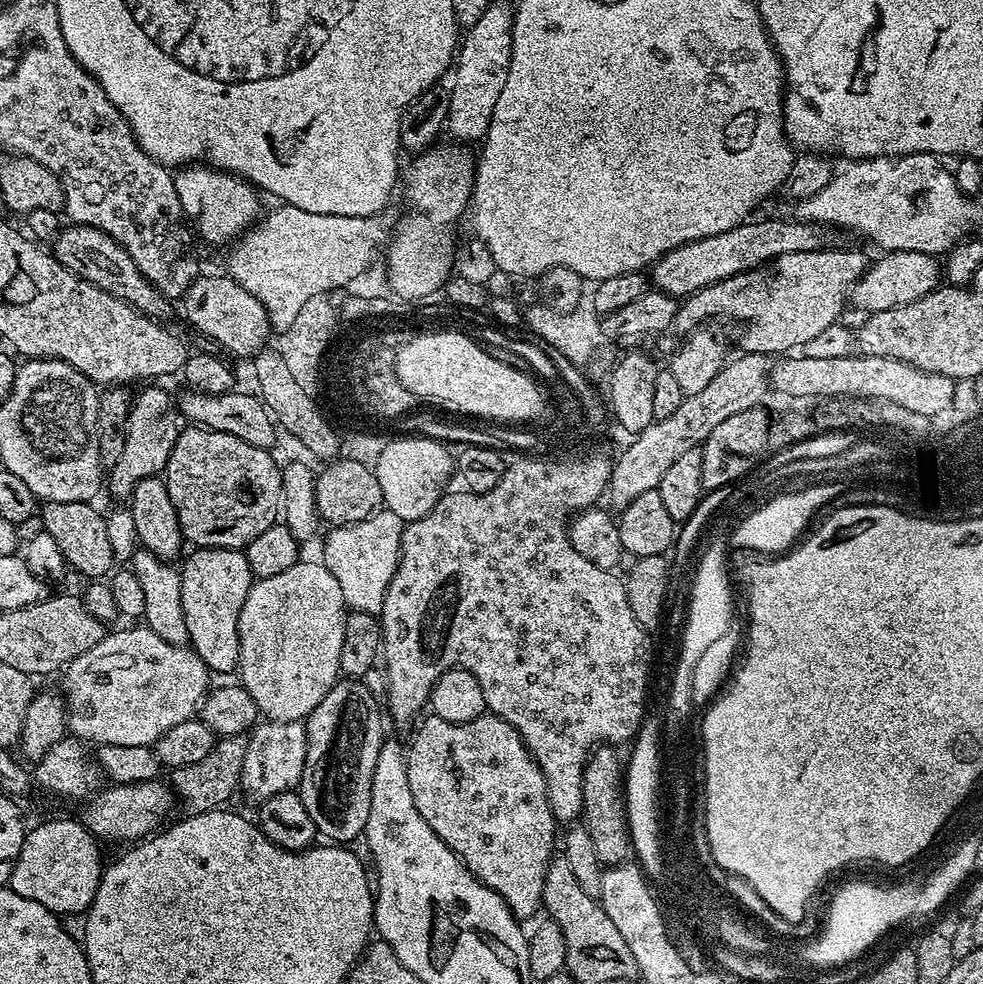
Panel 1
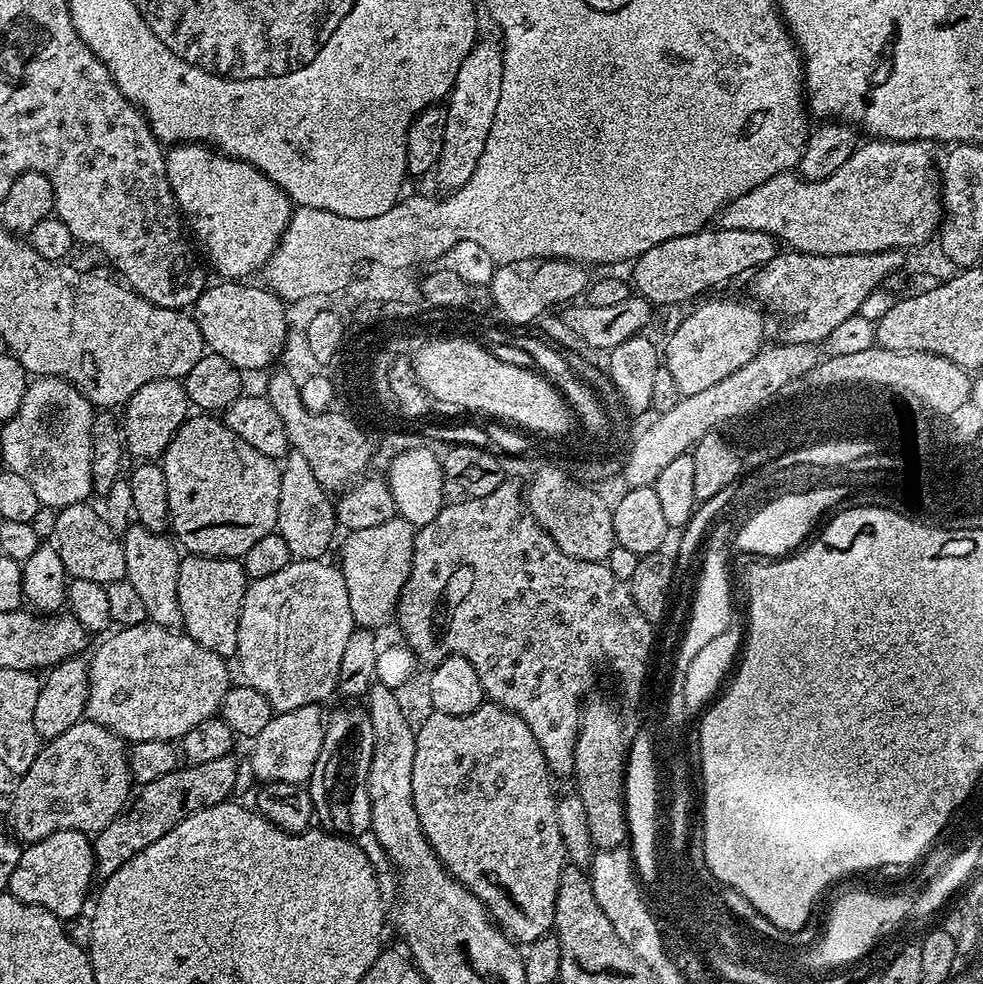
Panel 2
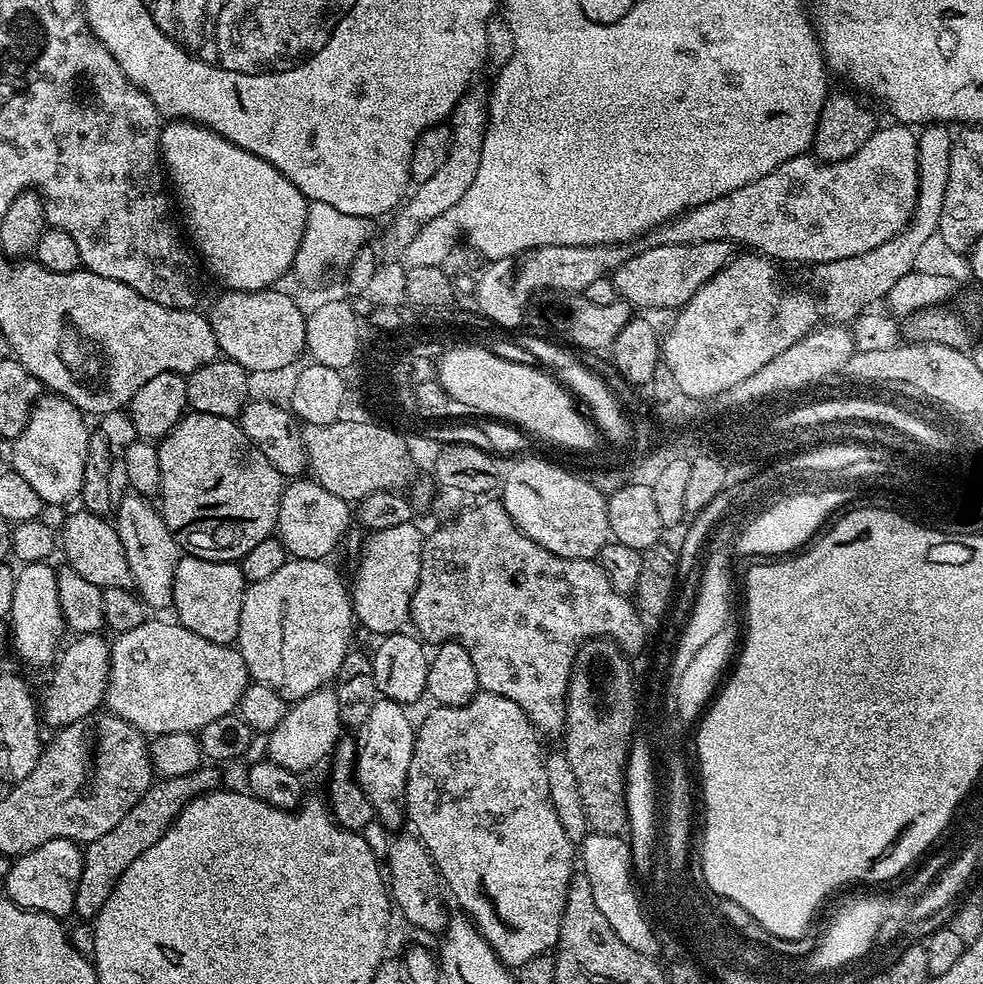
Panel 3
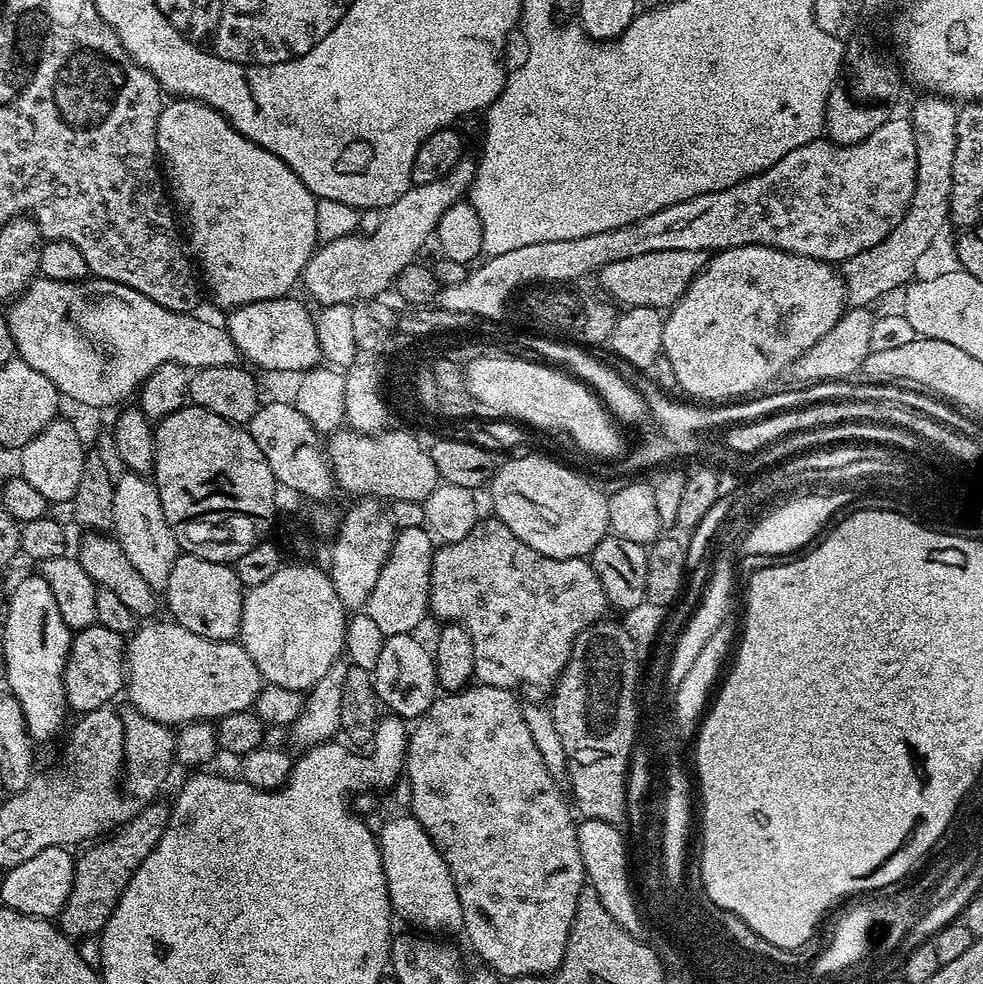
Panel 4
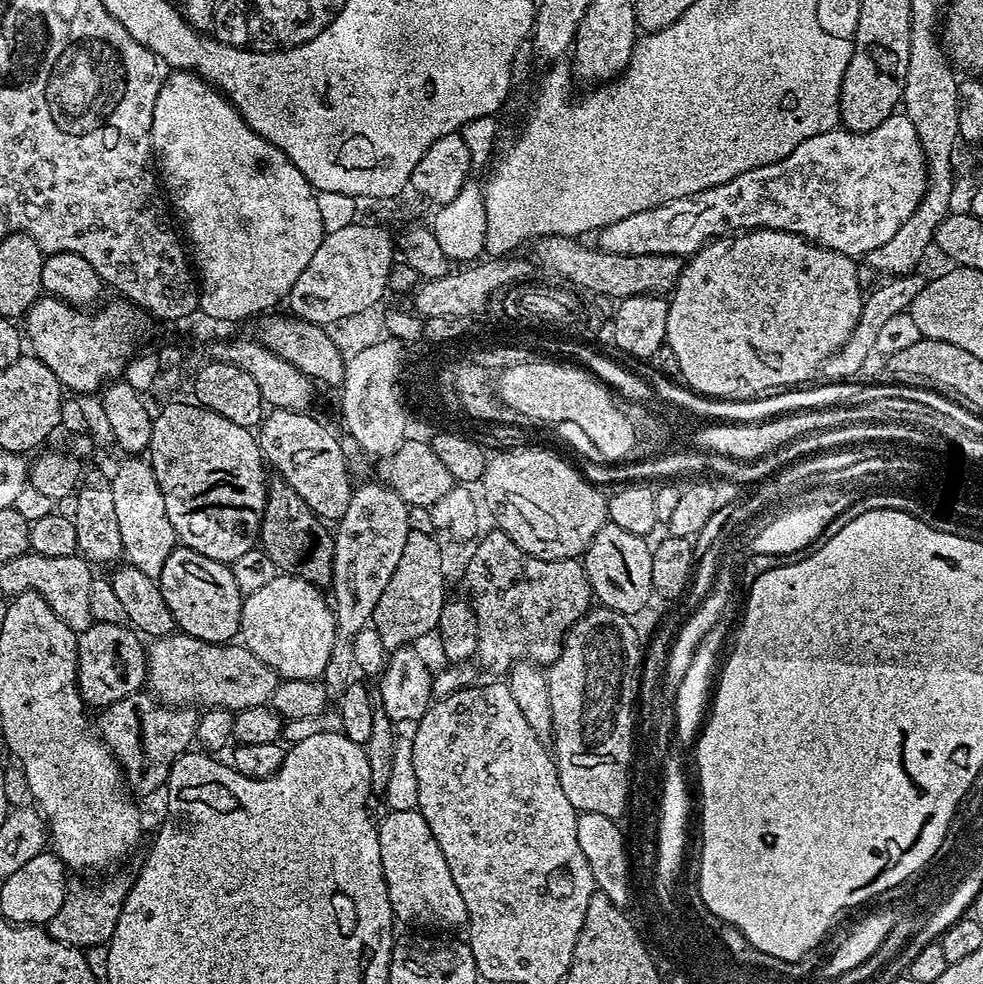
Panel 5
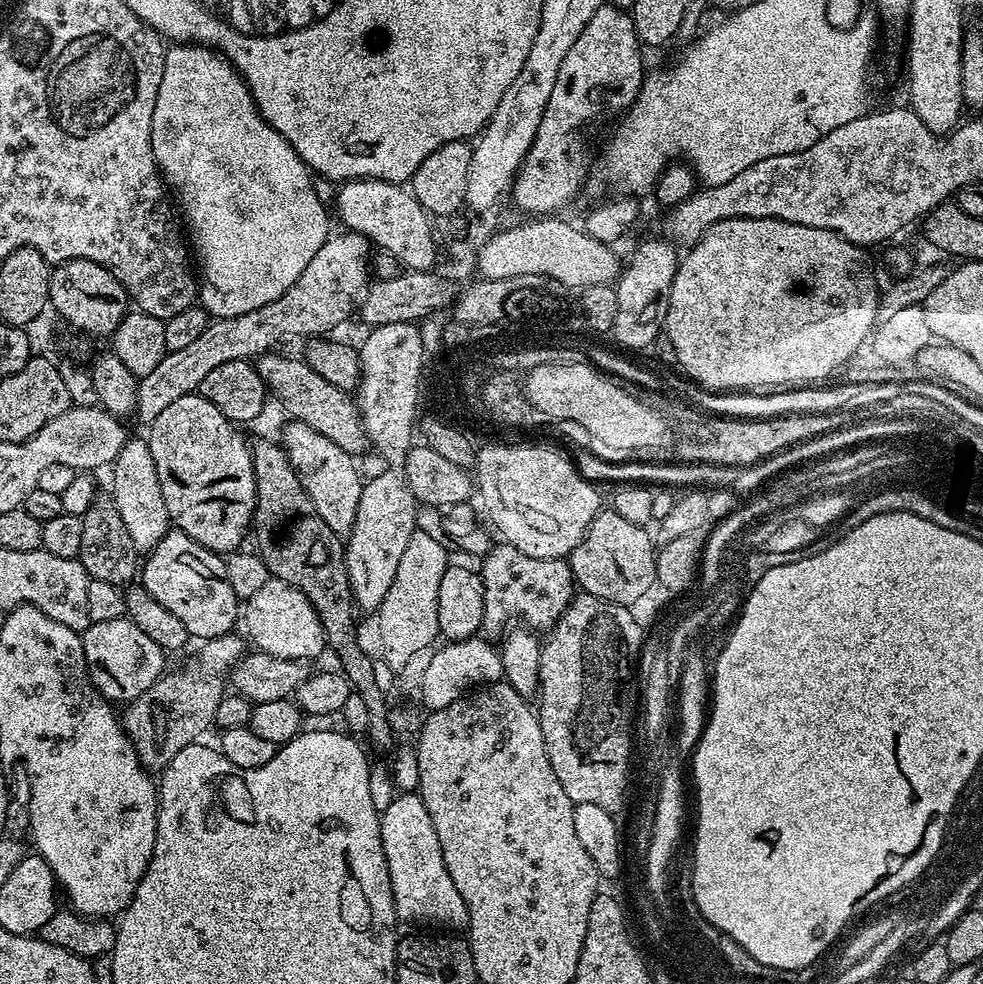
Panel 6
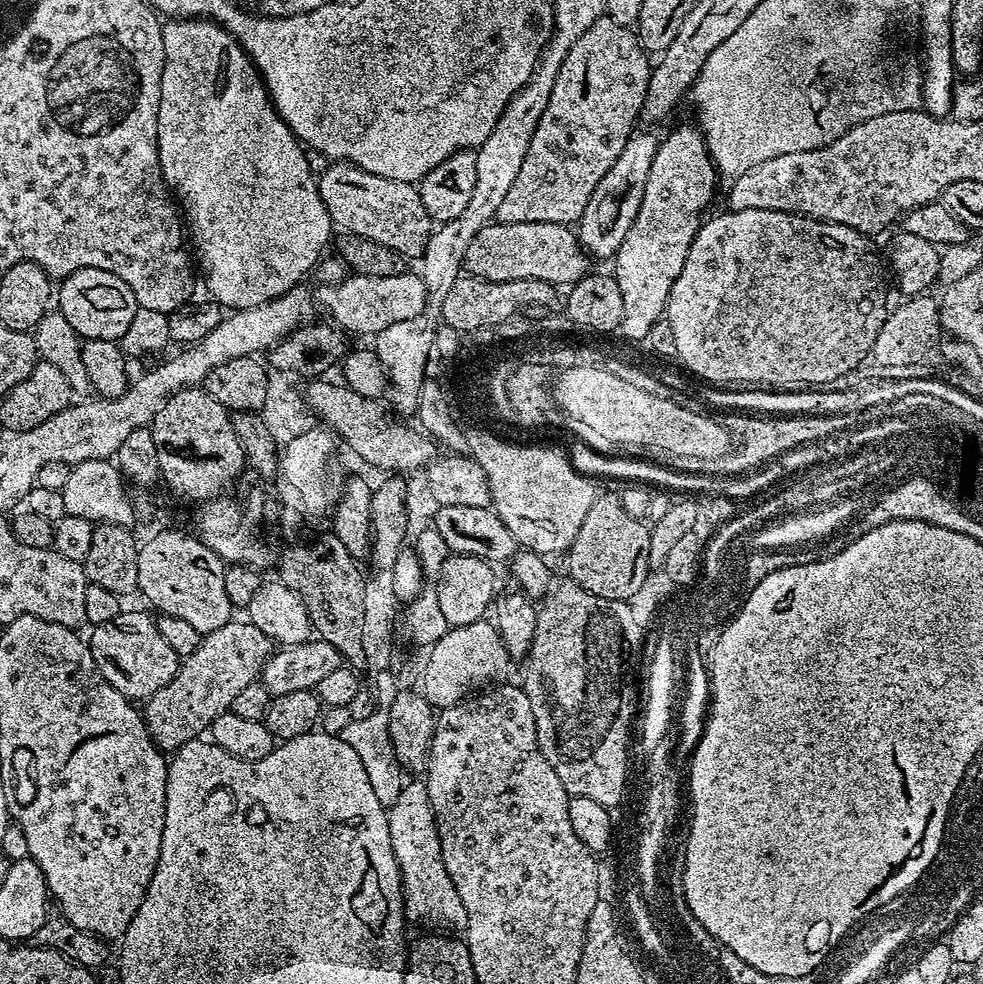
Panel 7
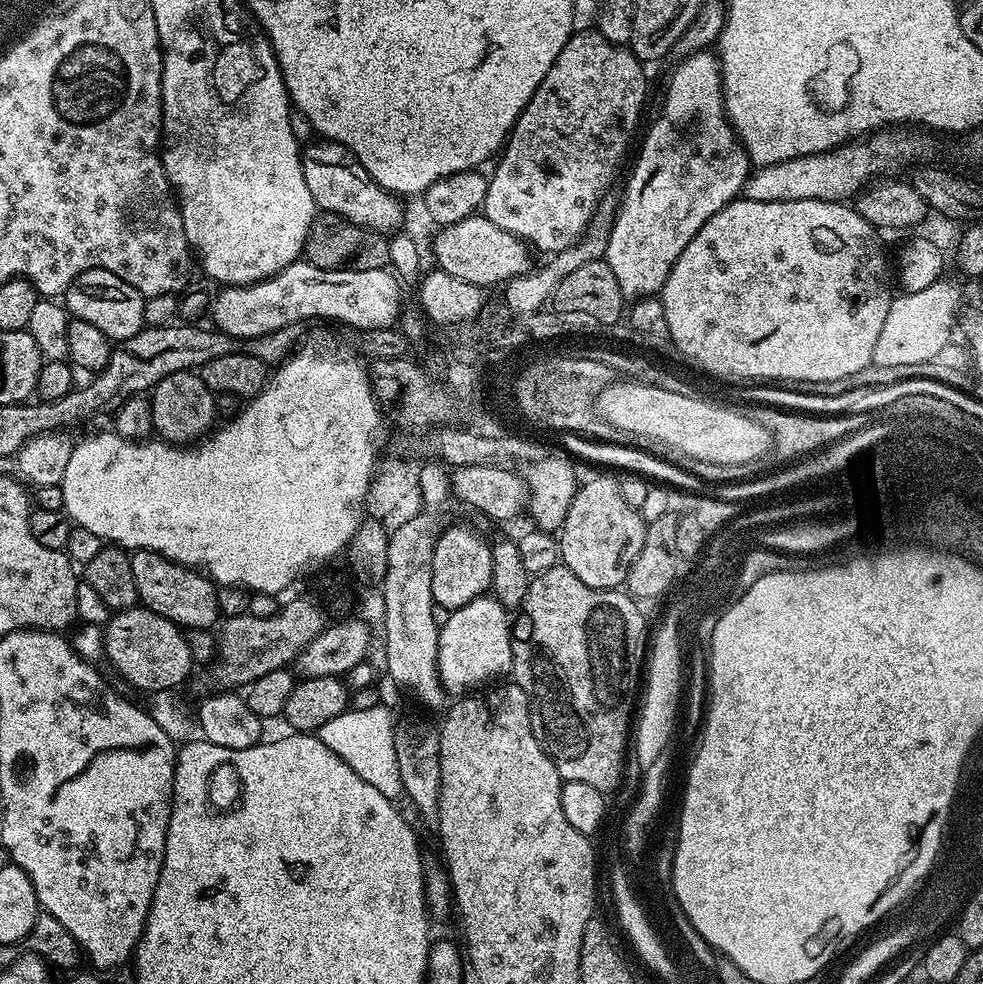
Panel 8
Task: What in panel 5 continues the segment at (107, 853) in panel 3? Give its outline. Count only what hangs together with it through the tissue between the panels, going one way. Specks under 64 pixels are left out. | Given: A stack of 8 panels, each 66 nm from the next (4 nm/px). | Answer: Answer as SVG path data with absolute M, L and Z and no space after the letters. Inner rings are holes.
M129 875L108 876L97 884L73 883L62 902L62 910L58 910L58 914L54 914L54 918L50 918L46 925L48 935L81 950L96 948L99 944L100 947L107 945L118 926L118 914L122 914L122 905L132 889L132 882L133 877Z

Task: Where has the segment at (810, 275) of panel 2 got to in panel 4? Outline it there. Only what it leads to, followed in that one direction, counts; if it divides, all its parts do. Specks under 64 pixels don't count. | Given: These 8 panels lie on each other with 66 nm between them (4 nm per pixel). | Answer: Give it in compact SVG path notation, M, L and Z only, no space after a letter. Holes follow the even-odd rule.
M924 94L921 97L910 115L916 164L910 206L898 226L882 242L843 261L840 272L846 283L846 300L851 307L869 307L884 294L905 287L915 277L916 263L921 253L949 223L958 108L953 101L942 96Z

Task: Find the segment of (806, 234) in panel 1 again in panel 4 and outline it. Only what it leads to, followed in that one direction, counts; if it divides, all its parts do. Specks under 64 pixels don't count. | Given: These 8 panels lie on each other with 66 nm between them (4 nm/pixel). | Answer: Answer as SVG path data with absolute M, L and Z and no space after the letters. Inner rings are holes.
M656 250L647 254L640 254L635 258L624 258L619 262L612 262L609 266L604 266L600 273L597 273L597 280L600 280L601 286L611 295L613 301L616 301L623 307L634 308L656 308L665 311L671 309L673 305L680 300L682 294L691 282L708 264L709 253L696 250Z

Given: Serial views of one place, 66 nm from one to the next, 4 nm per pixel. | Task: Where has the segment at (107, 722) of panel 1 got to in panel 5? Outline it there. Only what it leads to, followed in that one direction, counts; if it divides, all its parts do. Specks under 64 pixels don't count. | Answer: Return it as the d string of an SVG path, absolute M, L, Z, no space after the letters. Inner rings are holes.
M173 634L171 636L162 636L153 639L146 648L148 654L148 678L146 681L147 687L151 689L157 700L161 704L170 704L173 708L191 708L193 706L199 706L201 709L207 710L210 708L228 708L233 714L246 710L247 708L253 708L254 706L262 706L268 704L272 699L272 695L275 692L275 688L278 683L278 675L266 662L262 662L246 648L243 643L229 642L227 644L208 644L205 640L199 640L193 636L185 636L183 634Z

